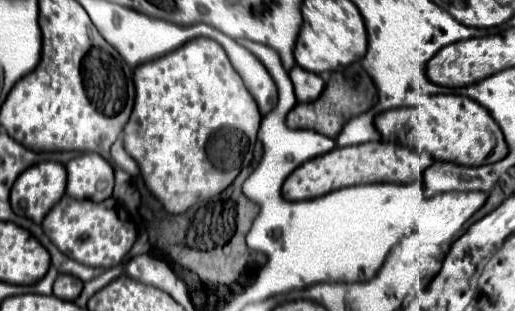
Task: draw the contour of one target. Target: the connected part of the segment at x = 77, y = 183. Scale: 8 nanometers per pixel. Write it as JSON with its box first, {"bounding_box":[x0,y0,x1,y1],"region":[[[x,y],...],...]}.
{"bounding_box":[67,154,113,202],"region":[[[83,154],[67,164],[67,194],[103,202],[113,194],[113,168],[99,154]]]}

